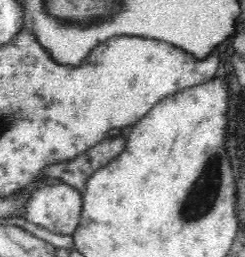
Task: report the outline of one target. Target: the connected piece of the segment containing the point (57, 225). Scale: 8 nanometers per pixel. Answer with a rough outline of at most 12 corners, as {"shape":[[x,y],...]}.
{"shape":[[38,186],[22,216],[56,234],[80,222],[83,194]]}

